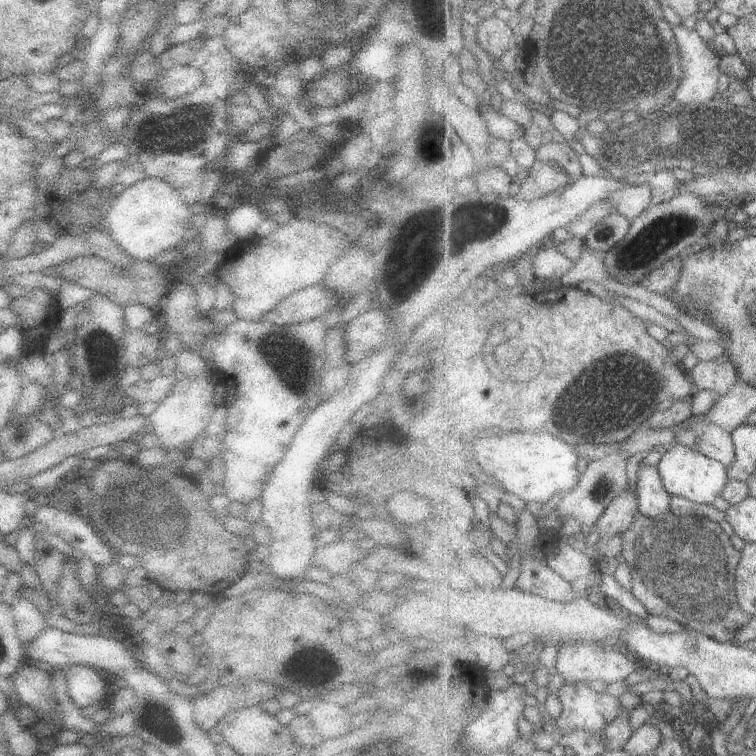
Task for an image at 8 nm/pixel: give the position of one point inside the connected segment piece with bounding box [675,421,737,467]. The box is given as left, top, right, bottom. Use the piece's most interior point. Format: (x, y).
(711, 439)

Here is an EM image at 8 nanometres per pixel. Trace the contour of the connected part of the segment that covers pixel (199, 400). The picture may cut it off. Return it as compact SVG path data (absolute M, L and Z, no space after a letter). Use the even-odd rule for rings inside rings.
M208 378L178 380L174 392L168 393L158 404L156 412L150 416L151 432L156 432L158 444L166 450L186 452L192 448L194 440L202 436L212 414L214 414L214 386Z

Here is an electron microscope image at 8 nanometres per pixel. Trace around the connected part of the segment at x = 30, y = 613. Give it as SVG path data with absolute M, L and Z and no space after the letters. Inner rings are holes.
M19 596L11 611L17 628L17 638L23 646L31 643L48 626L47 618L25 596Z

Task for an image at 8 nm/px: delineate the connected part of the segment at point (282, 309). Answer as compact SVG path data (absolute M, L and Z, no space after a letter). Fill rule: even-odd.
M320 284L320 286L312 286L300 292L294 292L288 300L284 300L284 304L276 306L274 312L264 316L264 320L278 324L278 326L280 324L288 326L288 324L298 324L298 322L322 316L334 306L336 306L336 298L332 296L330 290L326 290Z

